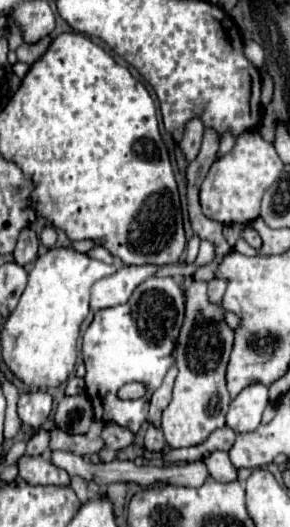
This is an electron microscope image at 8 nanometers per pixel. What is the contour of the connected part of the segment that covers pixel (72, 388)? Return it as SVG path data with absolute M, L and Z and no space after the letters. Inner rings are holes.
M71 376L69 382L67 382L67 388L65 388L65 394L67 394L67 396L75 396L75 394L83 394L83 392L85 392L85 382L83 382L83 378Z

